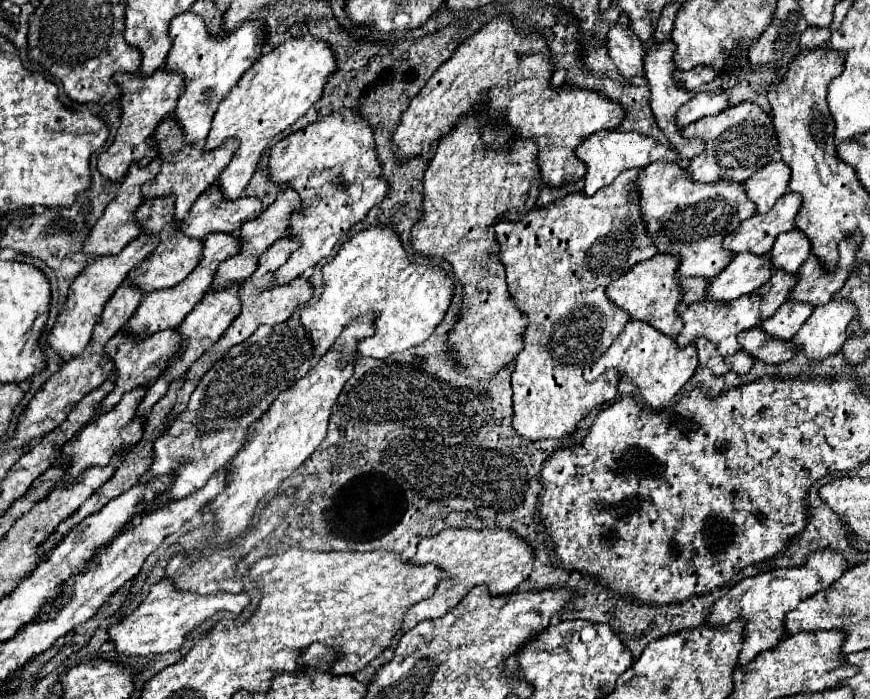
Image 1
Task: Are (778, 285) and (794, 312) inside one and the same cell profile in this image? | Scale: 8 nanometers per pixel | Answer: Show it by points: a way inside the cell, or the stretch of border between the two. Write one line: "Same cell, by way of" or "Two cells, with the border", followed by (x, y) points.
Two cells, with the border (760, 325), (766, 319), (772, 317), (772, 315), (776, 313), (776, 311), (782, 306), (782, 303), (785, 303), (787, 300)

